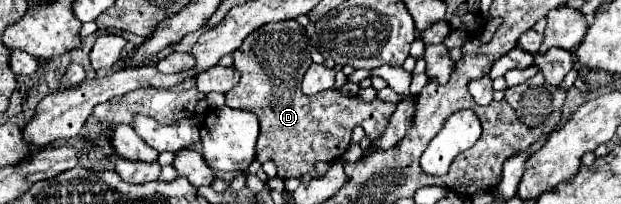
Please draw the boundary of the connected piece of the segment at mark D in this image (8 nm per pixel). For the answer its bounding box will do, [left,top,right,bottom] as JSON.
[226,19,396,179]

